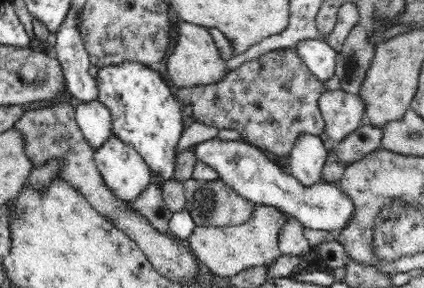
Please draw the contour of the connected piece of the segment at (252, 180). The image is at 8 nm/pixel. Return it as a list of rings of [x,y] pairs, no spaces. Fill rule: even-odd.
[[[219,138],[195,145],[197,161],[205,162],[219,174],[230,188],[242,198],[257,205],[276,207],[292,215],[304,228],[340,232],[353,217],[355,206],[352,199],[340,190],[338,184],[316,183],[306,187],[287,169],[282,169],[276,162],[244,140],[222,141]]]

